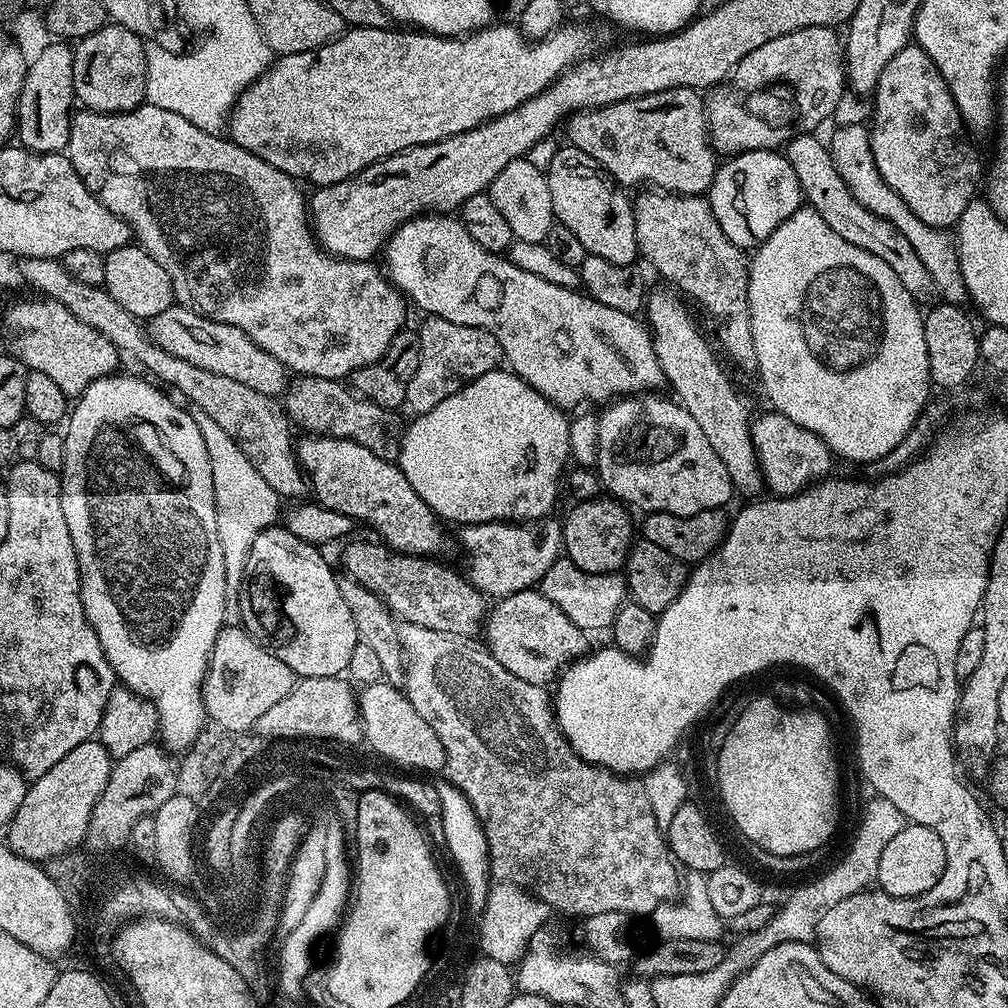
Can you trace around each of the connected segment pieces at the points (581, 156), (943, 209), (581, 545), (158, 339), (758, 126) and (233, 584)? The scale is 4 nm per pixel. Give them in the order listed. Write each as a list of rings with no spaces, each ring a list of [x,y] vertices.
[[[560,146],[546,169],[546,175],[555,223],[568,227],[582,241],[582,246],[586,246],[589,256],[606,258],[606,262],[615,264],[637,263],[633,201],[629,193],[608,175],[608,171],[597,160],[577,148]]]
[[[909,42],[904,49],[899,50],[898,54],[895,54],[894,58],[890,60],[885,66],[885,69],[882,70],[881,76],[877,80],[877,84],[874,89],[874,97],[876,96],[876,104],[874,100],[874,107],[871,109],[870,112],[870,131],[871,131],[871,140],[872,140],[872,150],[873,150],[873,156],[874,156],[874,162],[877,163],[877,170],[878,174],[881,175],[881,178],[885,180],[886,185],[890,186],[891,190],[896,191],[902,198],[904,202],[909,206],[910,210],[914,212],[914,214],[917,215],[918,218],[922,220],[922,222],[926,222],[926,224],[932,228],[941,228],[941,229],[951,229],[953,226],[959,224],[960,222],[960,216],[961,214],[967,210],[967,208],[970,206],[970,202],[974,199],[974,197],[977,195],[976,192],[976,183],[979,182],[980,176],[982,180],[982,168],[980,172],[980,164],[978,161],[976,161],[976,156],[974,153],[972,153],[972,144],[973,141],[969,139],[969,137],[966,135],[966,129],[964,127],[964,119],[960,116],[960,111],[958,110],[958,106],[954,102],[954,98],[950,94],[950,90],[946,86],[946,82],[942,78],[942,74],[938,74],[938,66],[934,66],[934,62],[930,62],[930,54],[926,54],[926,50],[922,50],[920,47],[918,47],[914,42]]]
[[[615,498],[582,500],[562,520],[562,552],[582,571],[590,574],[619,573],[634,543],[629,509]]]
[[[173,306],[162,310],[162,314],[147,321],[146,327],[153,342],[162,346],[162,350],[174,354],[174,358],[183,358],[193,366],[202,366],[202,370],[210,370],[210,374],[222,374],[226,378],[234,378],[234,382],[246,382],[246,386],[250,386],[250,390],[258,390],[258,394],[283,397],[290,383],[290,373],[284,364],[278,362],[274,354],[266,354],[266,350],[238,330],[238,326],[201,316],[193,308]]]
[[[810,26],[809,28],[794,30],[790,34],[774,38],[770,42],[766,42],[766,46],[758,46],[758,50],[750,50],[750,54],[746,54],[746,58],[742,58],[742,62],[738,62],[738,66],[729,74],[728,79],[723,80],[723,82],[707,93],[708,134],[712,147],[716,149],[717,153],[735,154],[738,152],[749,152],[750,150],[762,150],[763,148],[780,150],[795,136],[815,133],[817,131],[816,127],[823,120],[831,121],[835,117],[838,102],[845,99],[846,96],[845,41],[842,39],[841,33],[839,36],[836,32],[839,31],[835,27]]]
[[[199,410],[192,412],[194,422],[202,434],[202,442],[206,442],[206,454],[210,454],[210,466],[214,478],[214,502],[216,503],[216,521],[218,522],[218,542],[222,542],[222,566],[226,566],[226,590],[224,591],[224,627],[239,628],[242,625],[242,604],[240,591],[242,578],[246,570],[246,558],[250,554],[250,546],[258,539],[262,530],[273,527],[277,523],[276,515],[280,512],[282,498],[250,466],[250,458],[242,454],[238,442],[210,418],[210,414]]]

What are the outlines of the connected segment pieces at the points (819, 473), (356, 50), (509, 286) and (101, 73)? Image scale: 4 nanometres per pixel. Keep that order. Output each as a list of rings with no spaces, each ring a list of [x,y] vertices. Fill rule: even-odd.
[[[767,410],[752,420],[752,441],[760,472],[764,475],[764,487],[773,497],[797,496],[810,484],[817,483],[829,475],[834,457],[826,442],[810,430],[790,422],[781,412]]]
[[[493,22],[487,28],[480,28],[466,36],[434,36],[425,34],[419,30],[400,30],[396,32],[392,28],[353,28],[324,44],[321,48],[306,50],[298,54],[290,54],[286,58],[280,58],[273,63],[272,67],[260,76],[243,95],[239,102],[232,107],[232,115],[229,116],[226,125],[226,132],[230,139],[238,146],[242,146],[250,154],[262,158],[270,166],[282,170],[287,176],[305,185],[323,186],[349,180],[354,174],[358,174],[363,168],[368,168],[374,162],[384,160],[388,156],[398,154],[407,148],[422,146],[430,142],[438,142],[450,138],[454,134],[462,134],[466,130],[474,130],[480,124],[488,120],[498,118],[520,105],[521,100],[534,98],[553,79],[561,75],[562,70],[572,68],[579,61],[585,59],[586,54],[593,51],[592,43],[596,36],[588,28],[568,28],[562,26],[553,36],[546,40],[530,42],[528,37],[523,35],[519,27],[508,24]]]
[[[425,214],[416,216],[413,220],[407,220],[401,228],[392,233],[392,236],[382,249],[383,256],[385,264],[383,264],[383,267],[386,269],[388,279],[391,280],[393,286],[399,292],[404,293],[405,297],[415,307],[417,304],[424,311],[424,314],[446,318],[446,322],[458,322],[458,326],[474,326],[494,334],[494,338],[498,338],[498,346],[507,367],[515,372],[517,376],[521,376],[534,390],[538,390],[538,394],[542,394],[551,404],[557,404],[559,408],[572,410],[571,408],[575,404],[580,404],[583,400],[589,400],[592,404],[604,406],[617,398],[637,394],[652,394],[665,387],[666,381],[662,374],[662,366],[658,366],[658,354],[654,354],[652,333],[641,321],[641,325],[639,324],[639,319],[636,316],[622,314],[622,310],[610,310],[610,306],[602,306],[602,302],[598,302],[593,296],[587,295],[583,291],[554,286],[554,282],[546,282],[546,278],[538,278],[538,274],[526,274],[526,270],[518,270],[518,266],[514,266],[512,261],[503,255],[490,250],[482,250],[482,246],[478,246],[478,242],[474,242],[474,238],[470,238],[470,233],[466,231],[466,226],[455,215]]]
[[[106,23],[88,37],[81,39],[74,48],[74,90],[76,100],[89,112],[129,112],[145,103],[146,82],[148,81],[148,54],[146,44],[135,32],[126,30],[121,24]]]

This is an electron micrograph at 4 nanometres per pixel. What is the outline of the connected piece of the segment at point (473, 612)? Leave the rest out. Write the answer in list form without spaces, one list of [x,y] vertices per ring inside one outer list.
[[[352,538],[343,545],[343,571],[366,590],[378,594],[393,615],[405,624],[442,630],[449,636],[475,637],[486,619],[486,597],[460,573],[447,568],[436,558],[408,556],[391,551],[387,544]]]

